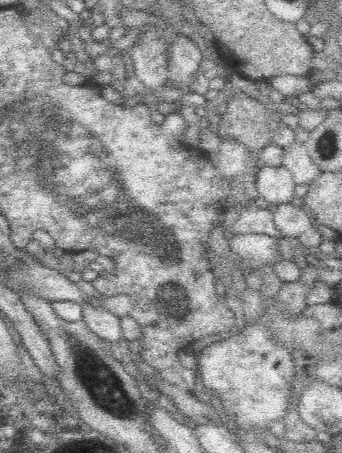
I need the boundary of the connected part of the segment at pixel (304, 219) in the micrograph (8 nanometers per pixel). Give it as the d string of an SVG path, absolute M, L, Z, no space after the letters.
M286 202L279 204L273 213L275 227L282 237L297 238L315 226L315 220L305 206L298 207L292 202Z

